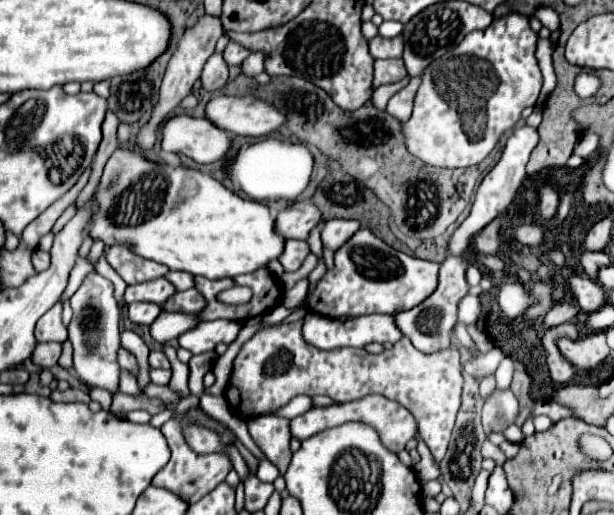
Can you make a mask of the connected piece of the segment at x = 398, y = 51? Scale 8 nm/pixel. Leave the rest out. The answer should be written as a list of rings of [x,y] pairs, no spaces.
[[[376,36],[368,41],[369,51],[373,58],[394,59],[400,58],[404,51],[404,42],[402,36],[387,39]]]

